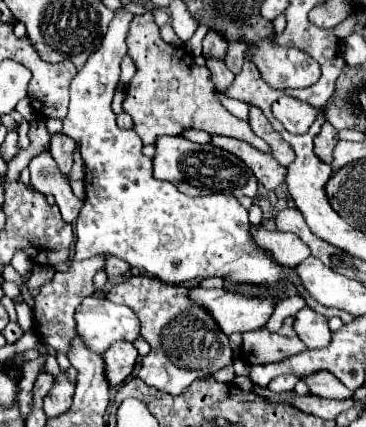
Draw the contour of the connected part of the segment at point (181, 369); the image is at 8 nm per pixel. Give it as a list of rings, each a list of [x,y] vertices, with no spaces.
[[[130,277],[106,295],[112,303],[128,305],[142,323],[142,337],[150,345],[150,353],[142,359],[138,377],[158,391],[180,395],[194,379],[214,375],[218,369],[232,365],[232,349],[228,337],[214,327],[210,315],[202,307],[194,307],[186,299],[186,287],[166,285],[154,277]]]

